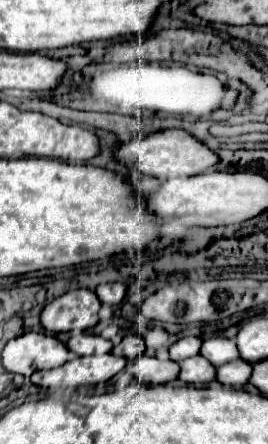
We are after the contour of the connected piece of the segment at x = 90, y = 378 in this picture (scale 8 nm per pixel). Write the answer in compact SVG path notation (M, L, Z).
M90 355L76 357L54 369L42 369L32 373L32 383L40 387L78 387L78 385L96 385L108 381L126 365L124 357L108 355Z

